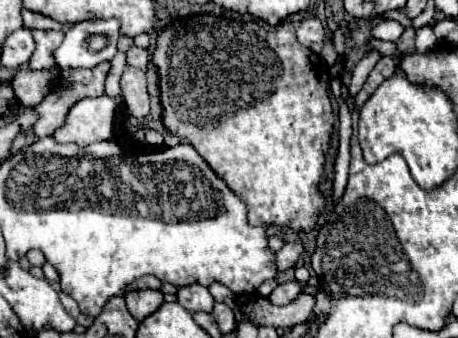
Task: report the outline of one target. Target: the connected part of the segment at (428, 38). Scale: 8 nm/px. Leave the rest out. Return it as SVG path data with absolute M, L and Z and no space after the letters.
M424 26L420 30L416 30L416 50L420 54L430 54L438 48L438 38L434 36L430 26Z

